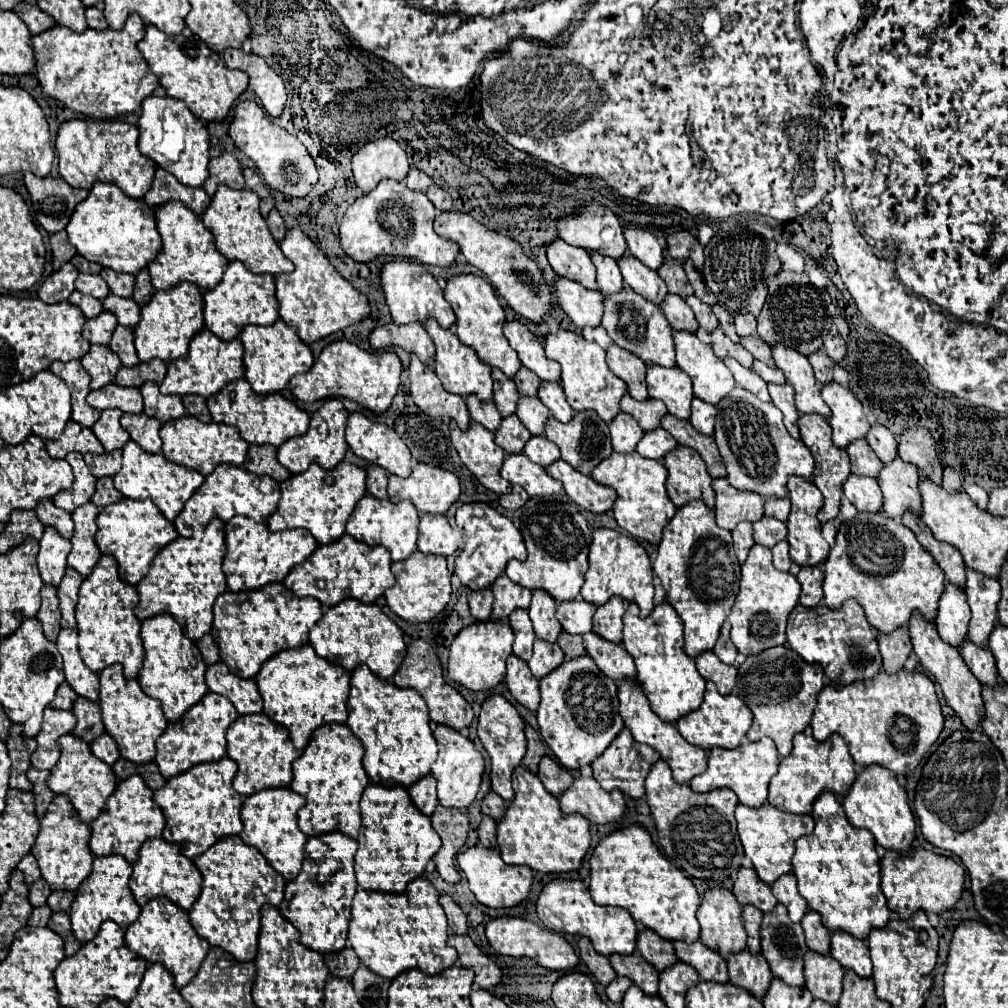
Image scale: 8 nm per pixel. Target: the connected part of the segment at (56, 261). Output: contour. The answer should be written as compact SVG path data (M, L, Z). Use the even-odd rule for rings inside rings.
M59 231L57 235L51 235L51 249L53 249L53 267L55 269L61 269L61 265L71 261L71 257L77 253L75 247L67 239L67 231Z

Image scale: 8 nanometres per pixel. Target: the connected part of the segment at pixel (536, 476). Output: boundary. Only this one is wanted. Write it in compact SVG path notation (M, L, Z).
M507 455L501 467L501 477L513 485L521 485L531 497L545 497L563 491L561 483L525 455Z

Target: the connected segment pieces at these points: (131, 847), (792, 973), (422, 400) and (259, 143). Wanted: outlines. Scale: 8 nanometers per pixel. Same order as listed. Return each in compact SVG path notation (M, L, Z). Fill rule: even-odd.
M131 775L121 781L115 793L107 799L103 813L91 823L89 847L93 855L123 855L129 863L135 863L139 857L139 847L151 837L161 837L165 829L165 817L157 803L153 803L153 791L145 785L139 775Z
M777 905L773 911L763 915L761 921L761 955L767 959L769 969L773 973L773 977L781 979L783 983L791 985L791 987L803 987L805 985L805 977L803 977L803 957L807 953L807 945L805 945L805 935L799 923L793 923L785 911L785 907Z
M411 359L409 367L411 379L411 397L415 405L433 419L453 419L461 431L465 431L471 423L465 399L459 395L449 395L431 367L425 367L419 359Z
M255 101L237 103L235 117L229 125L229 135L235 141L235 145L251 161L255 161L257 169L261 171L265 183L271 189L277 189L291 197L305 197L317 185L317 181L319 181L317 167L315 167L311 155L307 153L307 149L303 147L303 143L295 135L287 133L283 127L275 125Z

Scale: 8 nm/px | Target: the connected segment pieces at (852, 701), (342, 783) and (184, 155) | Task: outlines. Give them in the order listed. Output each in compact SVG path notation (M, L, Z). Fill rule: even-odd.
M879 671L877 679L865 683L847 687L831 683L823 687L817 697L811 729L817 741L827 741L833 733L841 735L859 767L881 765L895 775L909 775L929 755L941 735L943 715L929 677L917 671L901 671L897 675Z
M327 723L311 735L303 755L293 763L291 783L291 789L307 799L307 805L299 811L299 829L307 837L341 831L343 835L357 839L361 831L359 799L369 783L361 759L361 741L353 735L353 731L349 731L347 725Z
M147 97L141 105L139 117L139 151L153 159L159 167L173 173L187 187L201 187L209 177L209 133L183 101L171 97Z

